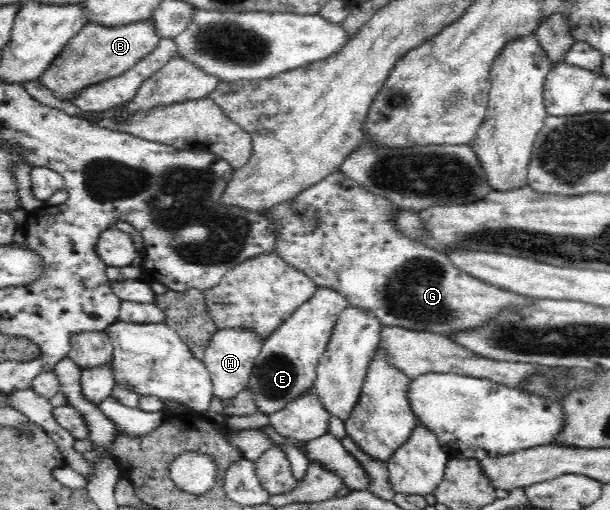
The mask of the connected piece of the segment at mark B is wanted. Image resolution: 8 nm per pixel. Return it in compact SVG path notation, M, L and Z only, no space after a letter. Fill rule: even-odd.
M151 18L118 26L89 22L63 47L63 51L53 60L39 81L60 99L73 103L84 87L120 77L129 71L143 57L147 57L159 41L159 34L155 32Z

